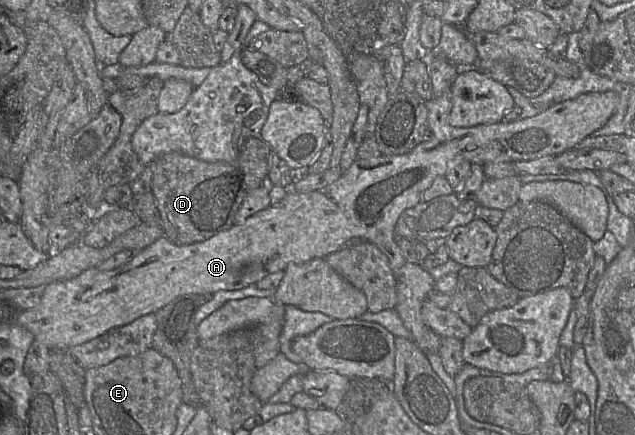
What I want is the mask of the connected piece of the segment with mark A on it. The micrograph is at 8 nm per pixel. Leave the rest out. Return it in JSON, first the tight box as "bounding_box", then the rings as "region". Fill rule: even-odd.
{"bounding_box":[16,90,619,348],"region":[[[451,90],[437,98],[432,98],[427,103],[431,138],[418,144],[410,152],[400,155],[381,155],[370,159],[357,158],[332,184],[307,193],[290,190],[277,204],[270,205],[248,217],[244,223],[234,224],[207,240],[177,245],[164,235],[151,245],[137,251],[129,262],[118,268],[101,271],[93,267],[86,269],[75,278],[54,281],[44,286],[43,295],[37,306],[18,311],[16,322],[49,348],[72,348],[103,335],[110,329],[127,325],[143,315],[155,313],[180,296],[240,290],[256,284],[270,274],[284,271],[289,263],[303,264],[316,258],[326,258],[358,240],[375,244],[387,256],[396,276],[398,270],[407,262],[395,235],[398,218],[406,209],[422,202],[425,190],[437,177],[445,176],[450,165],[463,160],[482,166],[486,162],[529,161],[548,155],[557,156],[577,148],[583,139],[602,128],[615,113],[619,104],[619,95],[614,91],[584,93],[574,99],[554,104],[532,117],[472,127],[453,127],[449,124],[452,108]]]}

